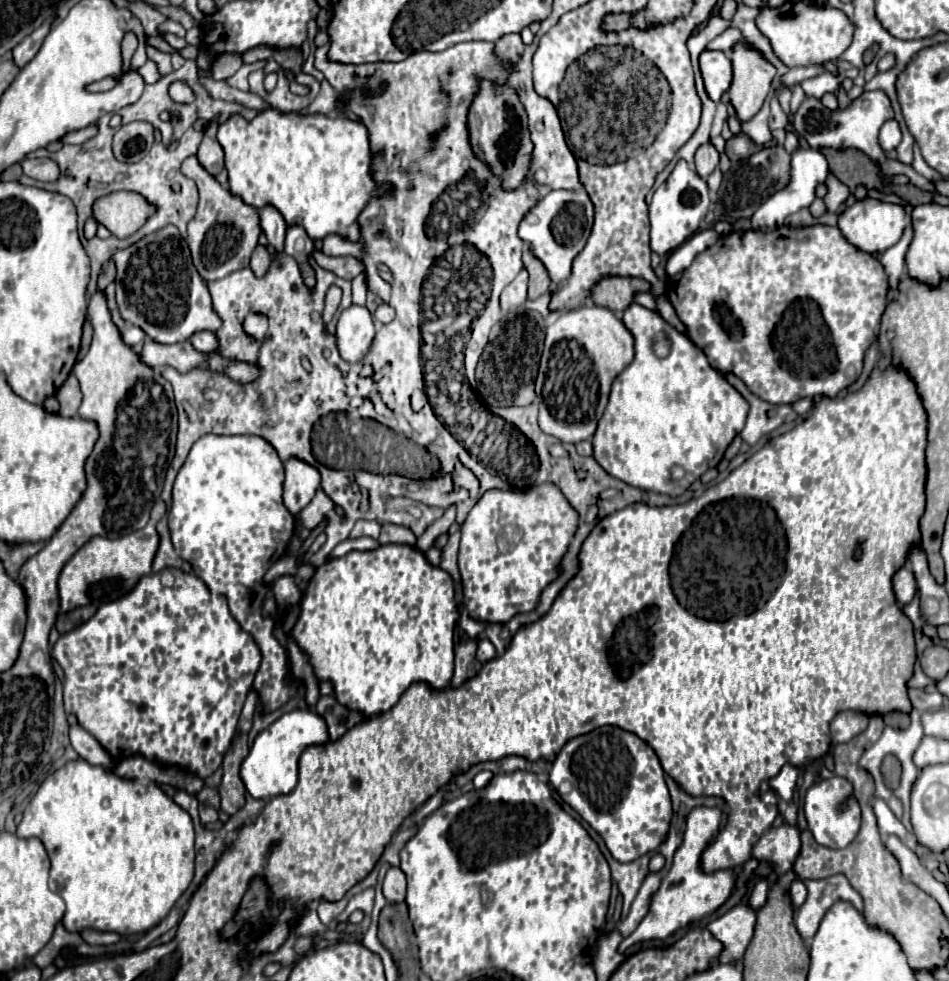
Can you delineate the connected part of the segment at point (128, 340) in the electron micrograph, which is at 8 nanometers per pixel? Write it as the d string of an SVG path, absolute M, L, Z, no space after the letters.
M128 325L122 331L122 337L124 337L124 343L126 345L136 345L136 343L140 343L140 341L146 339L146 333L140 327L136 327L136 325Z

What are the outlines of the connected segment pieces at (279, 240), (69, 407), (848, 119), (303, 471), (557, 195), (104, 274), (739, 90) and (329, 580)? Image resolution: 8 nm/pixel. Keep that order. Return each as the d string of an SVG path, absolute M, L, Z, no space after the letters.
M266 205L260 209L260 227L268 237L268 243L274 245L276 251L284 249L284 235L286 235L286 221L280 217L278 209L272 209L272 205Z
M70 375L68 381L64 381L64 385L58 389L56 397L60 401L60 415L74 417L78 413L78 407L80 407L80 401L82 401L82 393L80 393L80 385L78 385L74 375Z
M864 91L860 97L856 97L846 109L834 109L834 111L830 111L828 107L824 107L822 105L822 101L820 99L816 99L816 97L804 97L804 101L800 103L800 107L798 107L798 111L794 113L794 129L796 129L796 133L800 135L800 137L804 137L806 139L806 143L810 145L810 147L814 147L814 149L858 149L858 151L862 151L862 153L866 153L870 159L874 159L876 163L884 163L886 161L886 155L884 155L884 151L880 149L880 145L878 145L878 131L880 131L880 127L882 127L882 123L884 121L888 121L888 119L892 119L894 117L894 113L892 113L892 107L890 107L890 101L888 101L888 97L882 93L882 91Z
M290 457L284 463L284 469L284 505L290 513L300 513L320 487L320 471L296 457Z
M552 191L542 201L538 201L528 215L522 219L518 227L518 235L530 245L532 253L544 263L544 267L550 273L550 279L560 285L570 277L572 261L574 257L584 249L586 239L592 231L594 221L594 209L588 193L582 191Z
M102 265L102 271L100 271L100 277L98 277L98 289L106 289L108 283L112 283L116 277L116 267L114 265Z
M738 41L732 47L730 61L734 79L728 89L728 97L730 103L736 107L738 119L746 121L754 117L762 107L776 69L758 49L746 45L744 41Z
M380 545L374 551L350 551L344 557L338 559L328 559L324 565L320 565L314 573L314 577L308 583L308 589L304 593L302 599L302 613L298 623L292 629L292 637L298 641L298 645L302 647L302 651L308 653L310 663L318 675L318 679L326 679L332 681L334 685L334 693L336 699L342 705L348 705L350 709L356 709L368 717L376 715L376 713L384 713L388 709L392 709L400 695L418 681L430 683L434 689L444 689L448 687L450 679L452 679L452 671L454 671L454 625L456 625L456 601L454 601L454 581L452 577L442 571L440 567L434 567L428 559L424 561L424 553L420 549L409 545Z

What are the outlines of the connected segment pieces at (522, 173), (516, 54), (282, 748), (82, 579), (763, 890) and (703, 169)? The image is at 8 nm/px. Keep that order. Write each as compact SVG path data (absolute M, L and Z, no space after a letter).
M480 79L480 89L468 107L468 139L476 157L488 163L492 173L500 175L502 189L520 187L520 181L528 175L528 161L532 161L532 141L528 137L526 109L512 87Z
M518 33L504 35L494 45L494 53L496 53L496 57L500 57L500 63L504 63L504 65L514 65L522 57L522 51L524 51L524 43Z
M288 711L280 719L276 719L266 731L262 731L248 757L242 763L240 775L242 781L252 797L268 799L276 795L290 793L296 787L298 781L298 757L300 753L310 745L320 745L328 741L328 727L324 725L324 719L314 711Z
M154 525L138 529L136 533L128 533L118 539L106 537L92 537L84 547L80 547L70 561L64 565L58 589L60 589L60 605L62 611L68 613L82 605L102 605L108 601L116 601L130 593L140 577L152 571L152 561L160 543L160 535L156 533Z
M760 879L748 897L748 907L754 911L760 909L766 903L766 893L768 893L768 883L766 883L766 879Z
M712 143L700 145L696 151L696 171L700 177L708 177L718 167L718 151Z

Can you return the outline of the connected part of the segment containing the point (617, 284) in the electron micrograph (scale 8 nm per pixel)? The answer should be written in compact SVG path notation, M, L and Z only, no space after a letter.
M608 275L602 277L592 289L590 297L596 305L608 307L612 311L624 311L630 303L636 291L650 291L652 285L640 277L618 277Z

